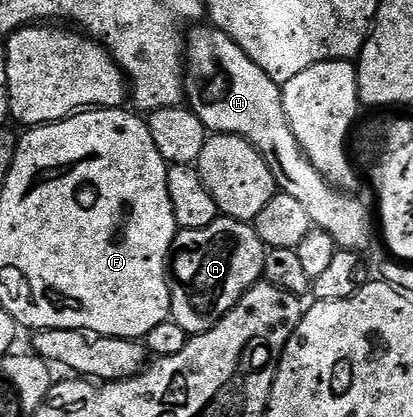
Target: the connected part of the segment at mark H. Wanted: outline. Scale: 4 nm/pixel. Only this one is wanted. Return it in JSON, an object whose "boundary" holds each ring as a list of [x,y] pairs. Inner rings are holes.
{"boundary":[[[198,26],[188,36],[188,43],[184,48],[184,92],[188,97],[189,107],[204,122],[204,126],[211,133],[227,136],[240,136],[250,143],[268,162],[274,175],[275,185],[281,191],[296,198],[308,209],[311,225],[322,228],[338,243],[342,250],[366,250],[370,244],[370,212],[357,200],[357,195],[334,188],[312,166],[312,162],[304,154],[300,142],[296,142],[296,134],[292,134],[292,126],[288,126],[288,114],[284,114],[282,90],[276,81],[268,78],[240,46],[228,34],[224,34],[213,26]]]}

